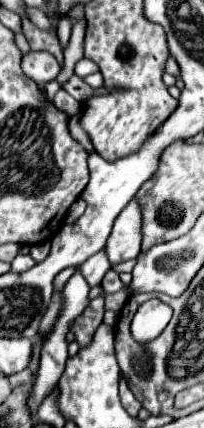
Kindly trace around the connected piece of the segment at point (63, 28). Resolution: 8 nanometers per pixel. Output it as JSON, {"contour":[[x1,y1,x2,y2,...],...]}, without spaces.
{"contour":[[64,17,64,21,60,21,60,23,58,23,58,39,60,39,62,49,66,49,66,47,68,47,68,43,70,43,70,29,72,29,70,19,68,19,68,17]]}

